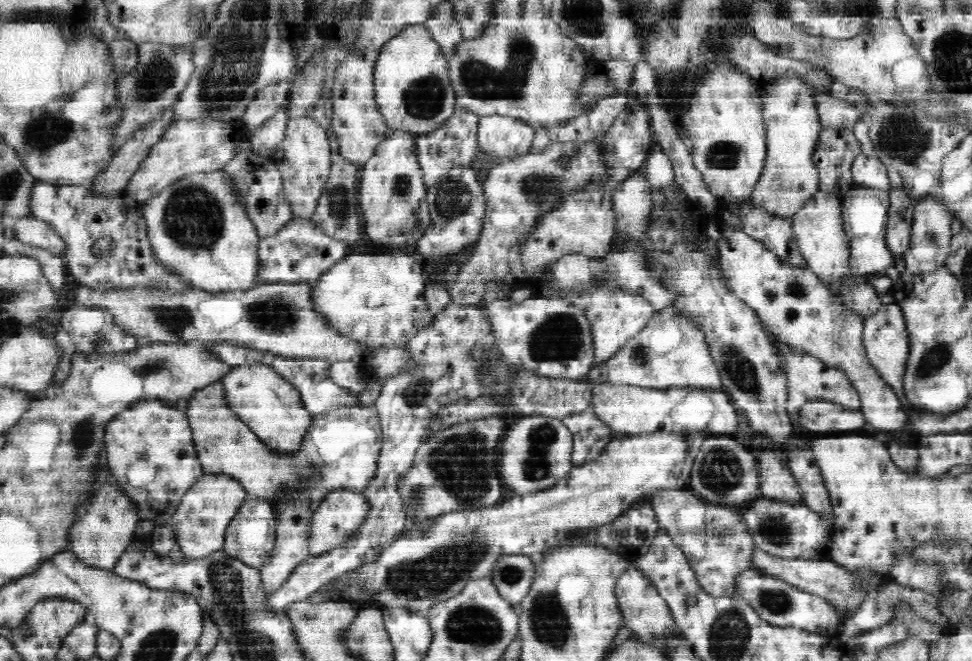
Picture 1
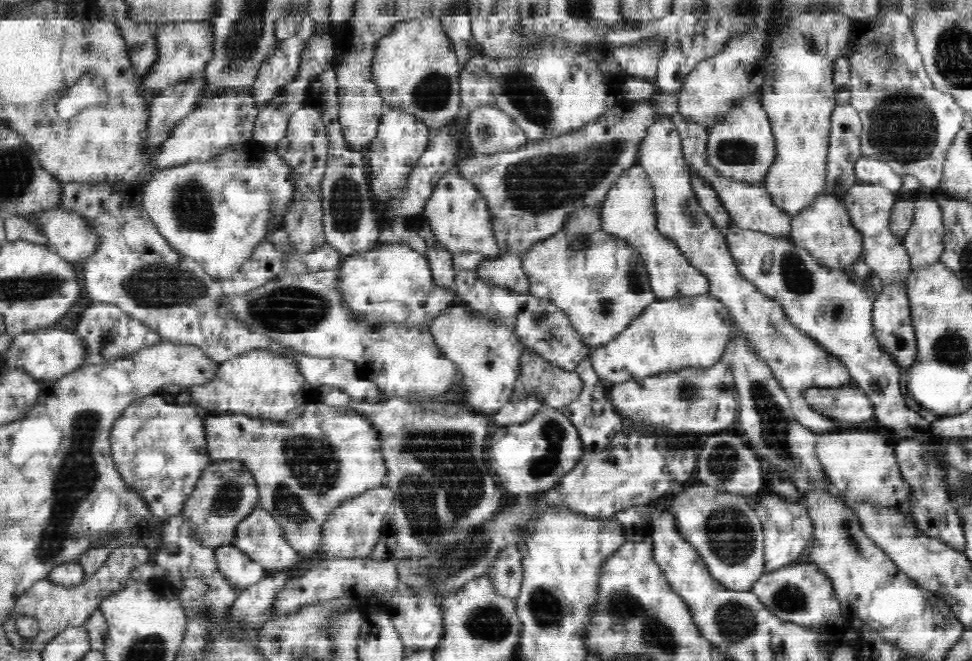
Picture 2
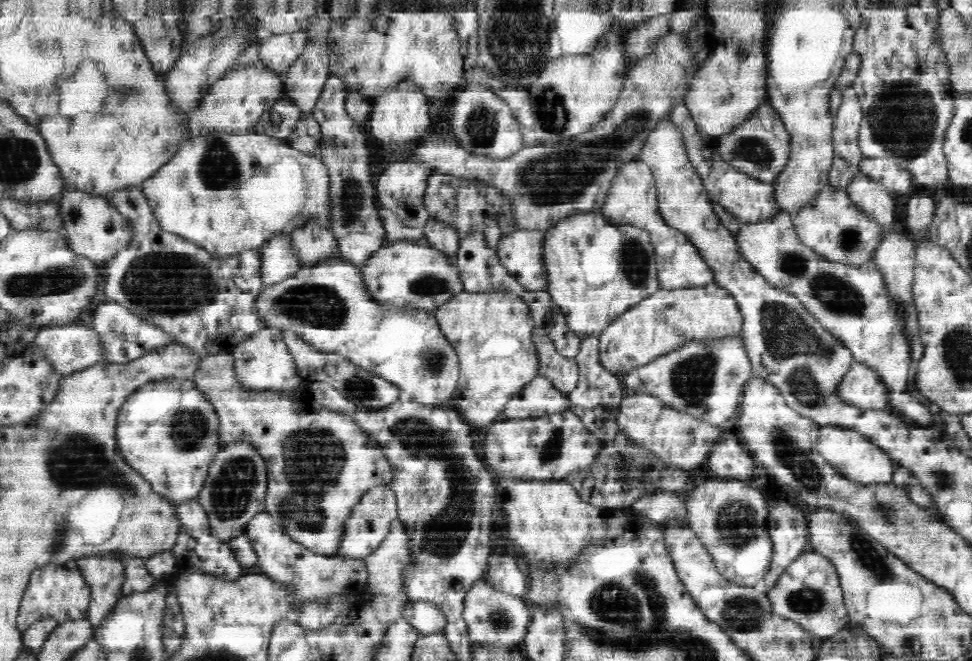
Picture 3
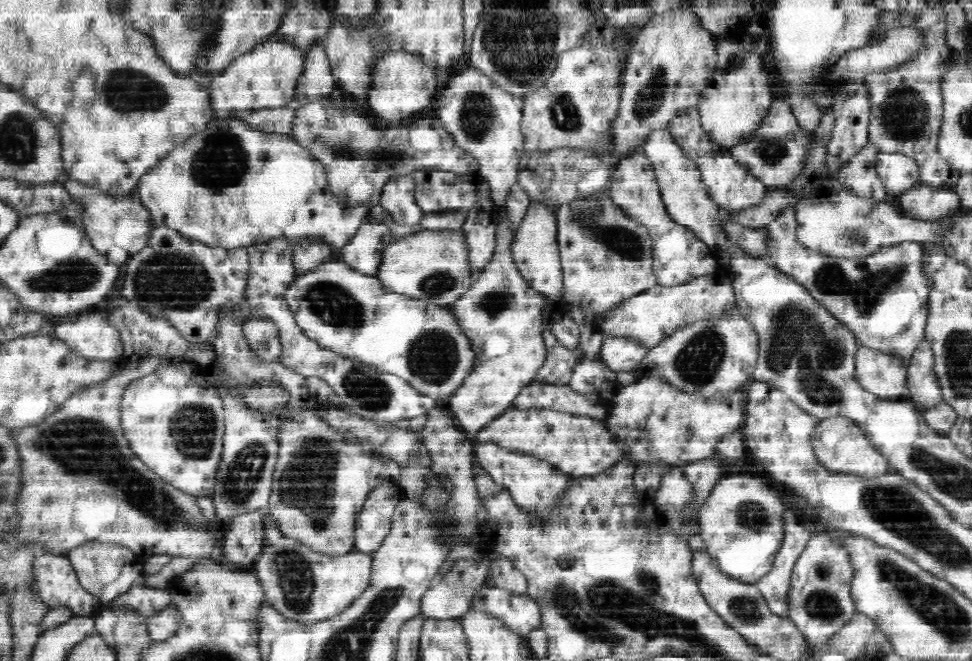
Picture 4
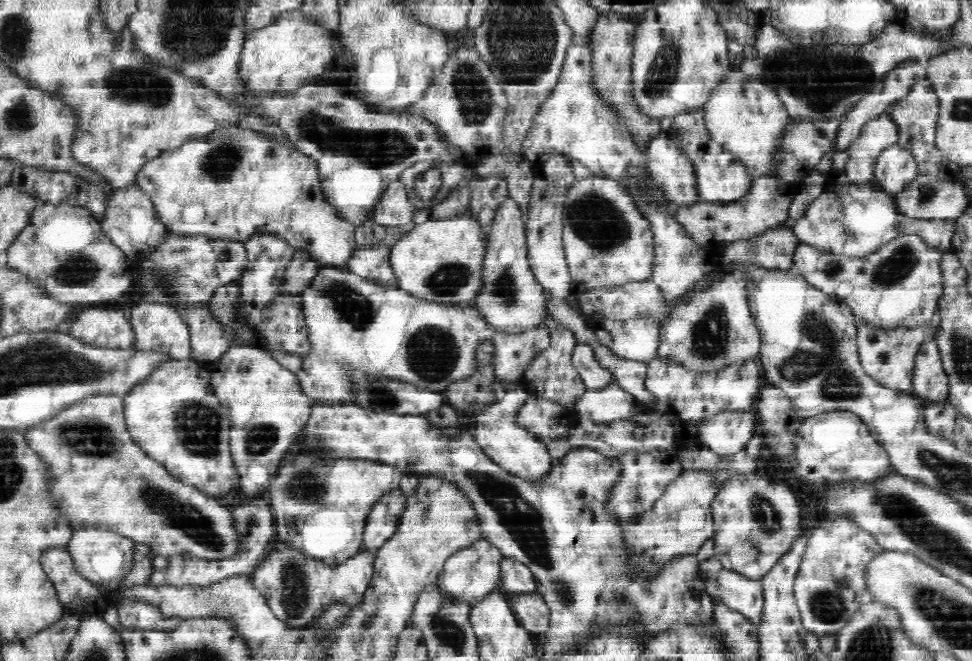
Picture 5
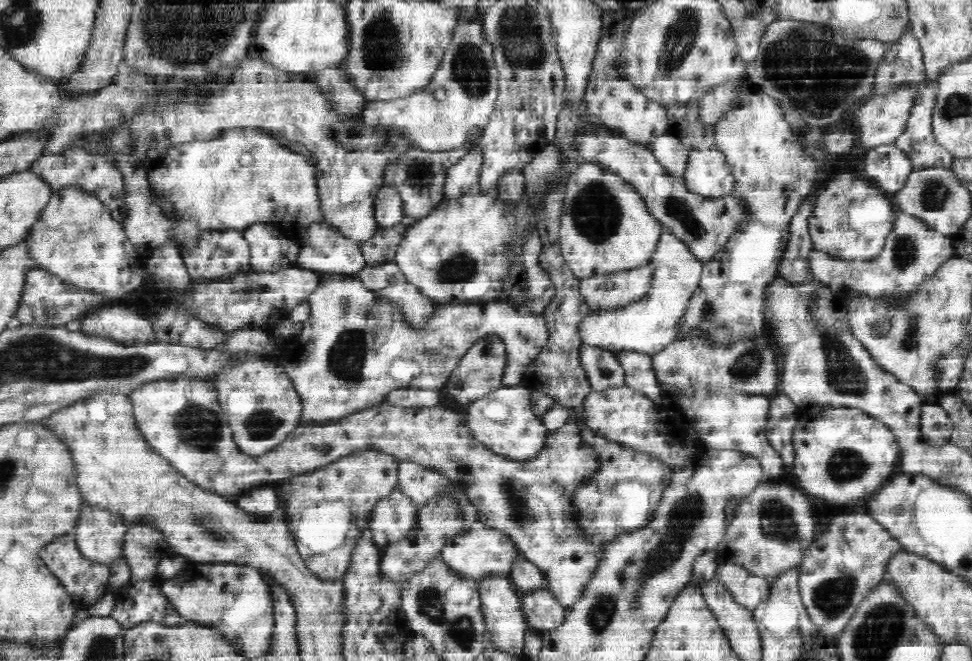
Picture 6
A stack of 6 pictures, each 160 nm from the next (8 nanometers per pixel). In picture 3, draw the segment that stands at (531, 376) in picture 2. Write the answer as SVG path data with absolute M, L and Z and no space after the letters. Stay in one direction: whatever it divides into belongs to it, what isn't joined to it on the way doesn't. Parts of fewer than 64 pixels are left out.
M535 328L534 343L540 355L539 376L548 378L556 389L570 393L578 383L578 365L575 358L564 357L544 328Z

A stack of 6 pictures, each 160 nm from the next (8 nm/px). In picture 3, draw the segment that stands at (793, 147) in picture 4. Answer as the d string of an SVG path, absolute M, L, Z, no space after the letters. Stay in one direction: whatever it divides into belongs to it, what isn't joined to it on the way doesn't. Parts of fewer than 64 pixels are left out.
M766 103L756 110L750 120L743 122L730 134L722 136L718 150L726 162L755 179L773 185L783 172L791 157L792 135L784 119L772 105Z

